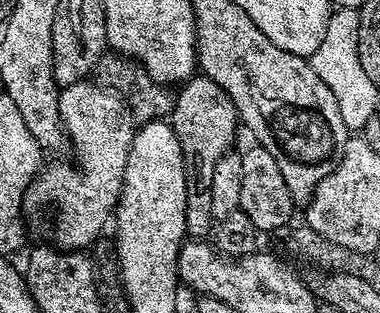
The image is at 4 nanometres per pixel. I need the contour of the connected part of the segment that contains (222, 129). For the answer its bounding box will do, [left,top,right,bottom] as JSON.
[171,75,239,239]

